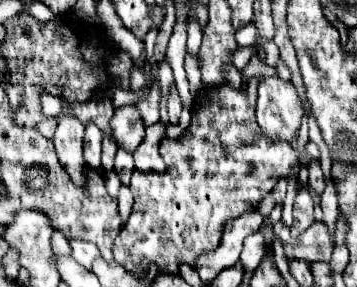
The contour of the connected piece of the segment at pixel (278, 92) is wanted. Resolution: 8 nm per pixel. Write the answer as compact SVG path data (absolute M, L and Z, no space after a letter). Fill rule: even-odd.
M277 76L259 82L257 122L267 138L285 140L295 146L301 118L303 106L291 82L283 82Z

